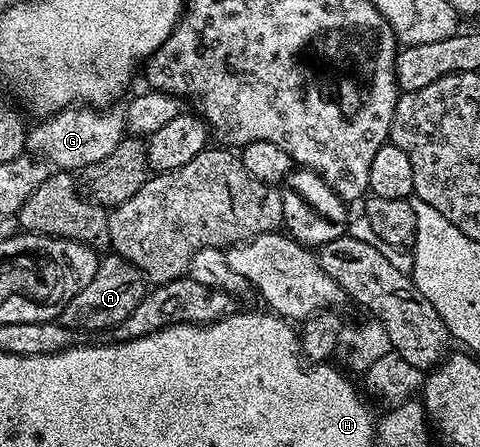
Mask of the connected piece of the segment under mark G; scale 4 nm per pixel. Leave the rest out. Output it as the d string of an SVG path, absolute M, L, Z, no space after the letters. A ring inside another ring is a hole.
M73 105L66 107L62 111L56 112L47 121L40 121L37 127L33 126L26 137L25 152L34 159L47 161L53 168L67 171L69 173L79 173L86 165L94 165L94 161L102 161L102 157L110 157L114 149L126 137L124 125L124 111L112 111L116 109L93 109L88 105Z

